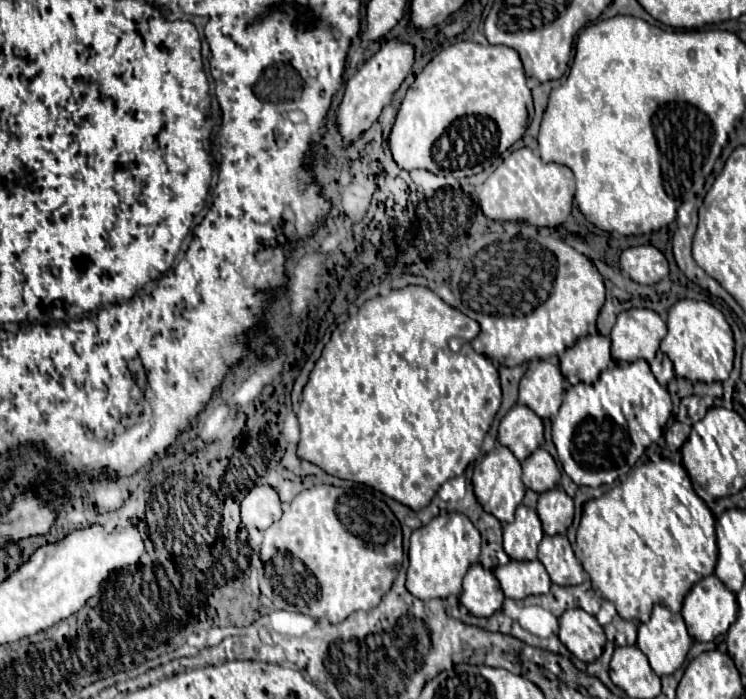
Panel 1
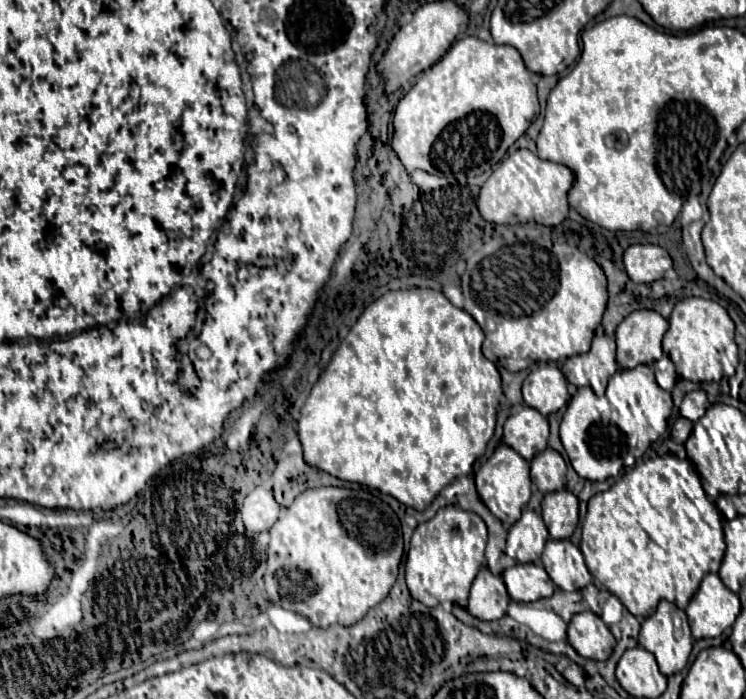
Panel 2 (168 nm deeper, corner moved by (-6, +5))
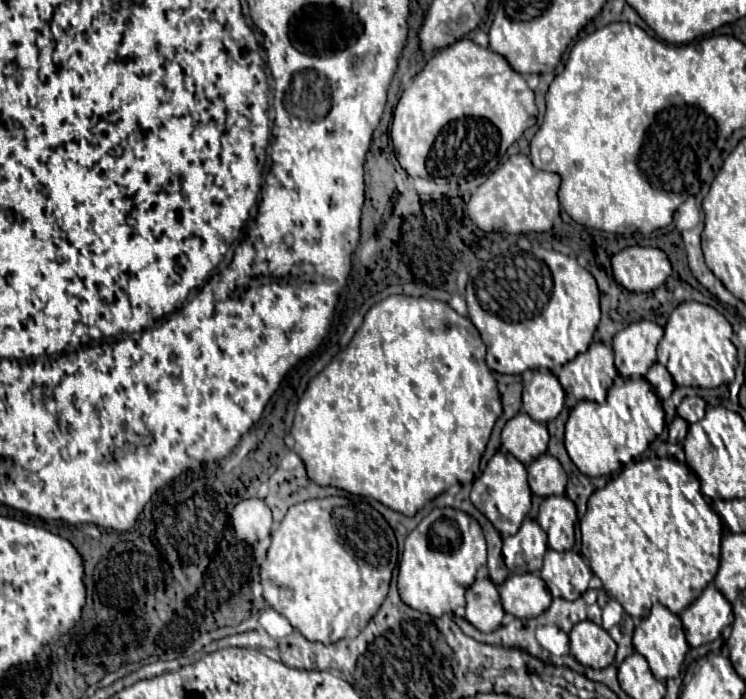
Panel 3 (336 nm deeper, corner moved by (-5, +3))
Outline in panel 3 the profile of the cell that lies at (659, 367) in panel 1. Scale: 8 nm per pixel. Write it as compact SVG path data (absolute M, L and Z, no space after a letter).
M654 363L654 367L650 367L650 371L644 375L644 379L650 383L652 393L660 401L668 399L672 395L672 391L674 391L674 381L672 381L668 369L664 365L660 365L660 363Z

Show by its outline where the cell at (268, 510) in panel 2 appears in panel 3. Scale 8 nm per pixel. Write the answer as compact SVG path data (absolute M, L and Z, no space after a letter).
M244 499L232 511L232 531L236 539L254 543L270 535L272 511L262 499Z

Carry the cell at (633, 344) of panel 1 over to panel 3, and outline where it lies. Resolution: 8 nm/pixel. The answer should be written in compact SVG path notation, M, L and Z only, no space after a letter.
M642 321L622 329L612 343L616 369L622 377L644 377L656 363L656 347L664 329L656 323Z

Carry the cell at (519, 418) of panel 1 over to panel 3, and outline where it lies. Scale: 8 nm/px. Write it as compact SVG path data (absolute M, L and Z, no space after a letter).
M522 411L504 425L502 447L522 465L530 465L534 459L546 453L548 429L546 425L530 419L530 415Z

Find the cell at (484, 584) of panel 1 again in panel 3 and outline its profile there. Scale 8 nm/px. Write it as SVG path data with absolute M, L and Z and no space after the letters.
M476 579L466 591L466 621L478 631L490 633L500 627L504 607L500 603L498 587L490 579Z

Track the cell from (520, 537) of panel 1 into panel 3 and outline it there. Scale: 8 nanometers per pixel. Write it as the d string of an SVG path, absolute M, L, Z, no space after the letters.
M526 519L518 533L504 541L502 555L506 567L512 573L534 573L540 571L546 549L546 533L538 527L536 521Z

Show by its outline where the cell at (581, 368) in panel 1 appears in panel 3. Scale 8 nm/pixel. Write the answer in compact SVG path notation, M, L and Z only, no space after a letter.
M596 341L586 353L566 363L558 373L560 385L576 401L604 403L606 393L616 377L612 347Z

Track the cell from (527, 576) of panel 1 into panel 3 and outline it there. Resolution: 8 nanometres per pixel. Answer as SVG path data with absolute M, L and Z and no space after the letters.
M536 573L510 575L498 589L504 611L518 619L542 615L552 601L550 591L546 591L546 583L542 583L542 577Z

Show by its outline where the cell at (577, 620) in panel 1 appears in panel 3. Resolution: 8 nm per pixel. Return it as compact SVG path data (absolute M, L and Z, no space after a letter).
M582 621L570 631L570 653L584 667L604 669L614 661L616 643L600 625Z

